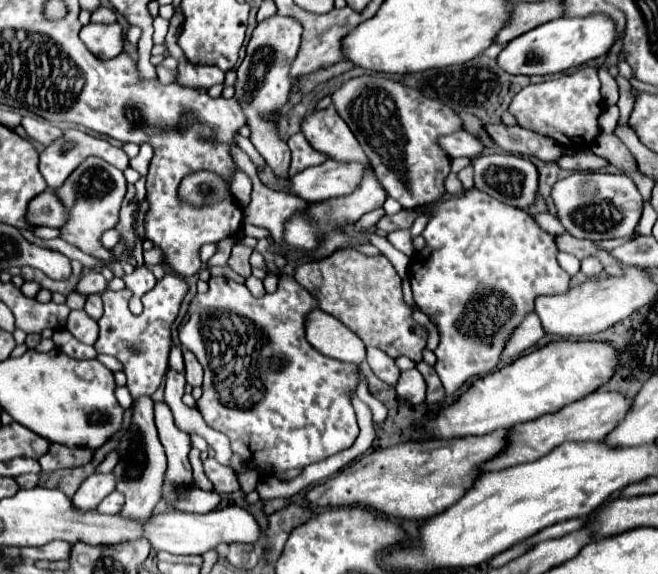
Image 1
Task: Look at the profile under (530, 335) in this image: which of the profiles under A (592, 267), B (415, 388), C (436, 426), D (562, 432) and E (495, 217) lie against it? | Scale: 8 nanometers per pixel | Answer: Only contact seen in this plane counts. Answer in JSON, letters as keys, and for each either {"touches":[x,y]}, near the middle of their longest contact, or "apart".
{"A":"apart","B":"apart","C":{"touches":[513,359]},"D":"apart","E":{"touches":[511,333]}}

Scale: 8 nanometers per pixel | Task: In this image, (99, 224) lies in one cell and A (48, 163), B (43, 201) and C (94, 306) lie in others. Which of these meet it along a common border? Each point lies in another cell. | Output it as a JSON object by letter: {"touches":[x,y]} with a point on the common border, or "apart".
{"A":{"touches":[86,158]},"B":{"touches":[65,206]},"C":"apart"}

